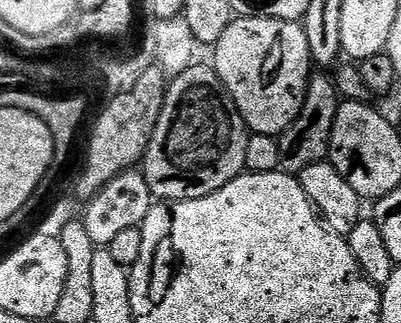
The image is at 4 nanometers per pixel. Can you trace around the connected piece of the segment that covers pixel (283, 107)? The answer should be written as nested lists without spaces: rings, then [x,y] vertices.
[[[268,16],[233,19],[226,34],[214,45],[214,52],[216,76],[253,133],[279,137],[296,121],[314,68],[310,46],[299,23],[271,20]]]

